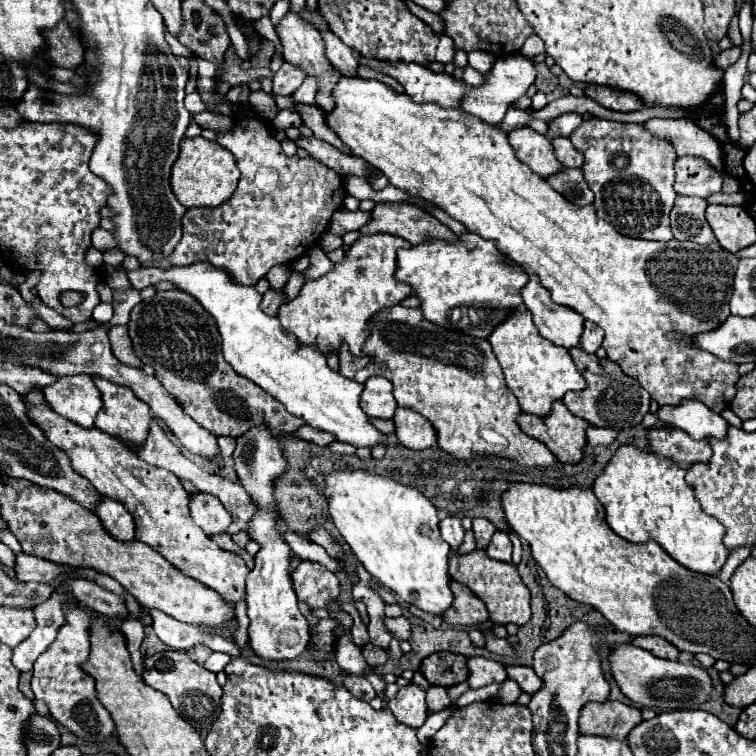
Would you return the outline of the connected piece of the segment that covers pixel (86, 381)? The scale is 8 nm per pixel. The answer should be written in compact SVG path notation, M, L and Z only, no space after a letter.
M83 374L59 378L55 384L43 390L43 396L59 416L85 428L93 426L95 416L103 406L93 378L87 378Z

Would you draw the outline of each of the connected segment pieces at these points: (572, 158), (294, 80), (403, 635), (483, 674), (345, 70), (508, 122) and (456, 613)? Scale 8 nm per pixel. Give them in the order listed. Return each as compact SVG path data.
M555 138L553 140L553 148L555 148L555 156L557 160L565 166L565 168L581 168L583 166L583 154L579 150L575 150L575 146L571 144L569 138Z
M283 62L279 72L273 76L273 90L271 90L273 98L277 98L277 96L291 96L301 86L303 80L305 80L303 70Z
M385 616L383 622L385 622L385 626L393 638L397 638L401 642L411 638L411 622L405 616L399 616L399 618L387 618Z
M469 658L467 660L467 668L469 668L469 686L471 688L481 688L481 686L487 686L487 684L501 684L507 680L507 672L505 672L505 666L495 662L495 660L489 660L489 658Z
M327 30L323 34L325 40L325 54L331 60L331 64L341 72L341 76L347 78L357 78L357 70L359 70L359 60L353 56L353 50L349 46L345 46L335 34L331 34L331 30Z
M509 108L509 112L505 114L503 122L501 122L497 128L505 130L505 132L511 132L511 130L515 130L515 128L523 128L523 126L527 126L527 122L531 122L531 114L533 114L531 108L527 108L527 110Z
M453 580L449 582L449 588L455 596L451 608L441 616L447 624L461 624L461 626L477 626L489 620L485 604L475 598L463 584L455 584Z

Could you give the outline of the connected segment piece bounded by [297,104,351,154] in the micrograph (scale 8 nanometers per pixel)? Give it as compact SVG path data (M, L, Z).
M297 104L297 110L299 110L299 114L301 114L303 124L305 124L307 128L311 128L313 136L329 142L329 144L335 146L335 148L341 148L345 154L351 154L351 150L349 150L347 146L343 146L343 142L339 140L339 136L331 132L331 128L329 128L327 122L325 122L325 116L321 114L321 110L319 110L317 106L299 106L299 104Z

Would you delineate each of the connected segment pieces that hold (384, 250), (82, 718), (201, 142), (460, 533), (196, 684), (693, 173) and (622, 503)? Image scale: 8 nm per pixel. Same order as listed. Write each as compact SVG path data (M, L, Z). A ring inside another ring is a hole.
M367 234L361 236L359 240L355 240L349 250L345 252L345 260L335 264L331 272L327 272L325 276L317 278L317 280L307 280L301 290L299 296L291 302L287 302L285 306L279 308L277 318L281 320L281 326L291 332L297 342L301 346L315 346L323 356L327 354L337 354L341 344L347 342L349 352L353 356L361 356L363 352L363 344L369 336L369 322L381 312L387 310L395 304L399 304L401 300L405 300L407 296L413 294L413 288L409 284L401 284L399 280L395 280L395 270L397 270L397 250L399 248L409 248L411 244L399 236L391 236L391 234Z
M79 604L67 610L67 626L59 630L55 642L41 654L33 666L33 680L31 688L37 700L43 700L49 708L53 720L63 724L69 732L77 738L93 744L101 744L111 738L115 724L109 712L101 706L95 694L95 680L81 670L81 664L89 656L89 620L97 618L99 614L91 614L81 610Z
M203 136L185 138L181 142L181 152L171 170L171 190L175 198L185 206L201 206L201 208L217 208L231 198L239 182L239 170L235 158L229 150L225 150L217 142L209 142Z
M449 516L449 518L441 520L441 536L443 536L443 540L445 540L451 548L461 546L463 536L465 536L465 530L463 530L463 526L461 526L461 520L455 518L455 516Z
M157 652L143 658L143 680L151 688L163 692L179 716L183 716L197 730L209 730L209 726L219 718L221 686L213 672L191 660L185 652Z
M691 156L677 158L675 172L677 172L675 180L677 194L707 198L711 194L721 192L723 176L715 174L701 158L691 158Z
M621 446L611 458L603 476L595 480L593 492L605 508L607 524L627 542L657 542L675 562L699 572L717 576L729 550L723 544L723 524L703 514L693 490L685 482L685 468L669 458L641 452L635 446Z

